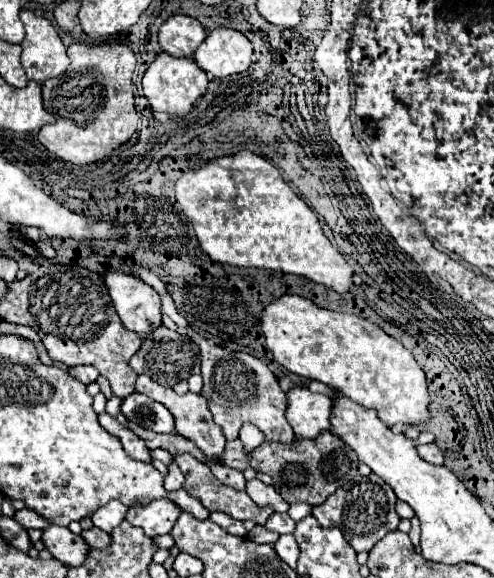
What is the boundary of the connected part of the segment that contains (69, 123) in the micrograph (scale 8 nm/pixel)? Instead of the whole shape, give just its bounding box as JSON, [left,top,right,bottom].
[38,43,138,165]

